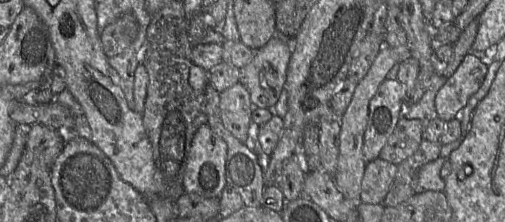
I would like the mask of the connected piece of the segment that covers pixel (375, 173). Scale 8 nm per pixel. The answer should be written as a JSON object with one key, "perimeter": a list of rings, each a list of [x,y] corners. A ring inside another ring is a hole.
{"perimeter":[[[380,158],[367,163],[361,184],[360,201],[382,205],[397,174],[397,165]]]}

